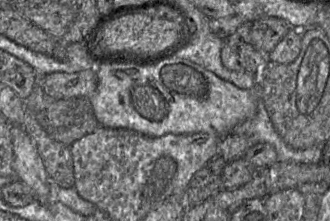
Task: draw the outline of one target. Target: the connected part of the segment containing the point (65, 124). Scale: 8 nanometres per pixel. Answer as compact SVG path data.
M39 83L25 100L25 106L34 114L39 125L51 139L68 147L81 137L94 132L99 126L88 97L55 100L43 91Z

